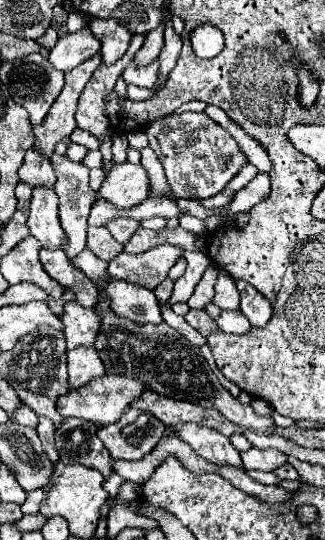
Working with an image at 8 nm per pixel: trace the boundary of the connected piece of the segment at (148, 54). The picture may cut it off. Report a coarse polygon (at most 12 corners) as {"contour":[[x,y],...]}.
{"contour":[[164,24],[148,32],[132,64],[148,66],[164,44]]}

